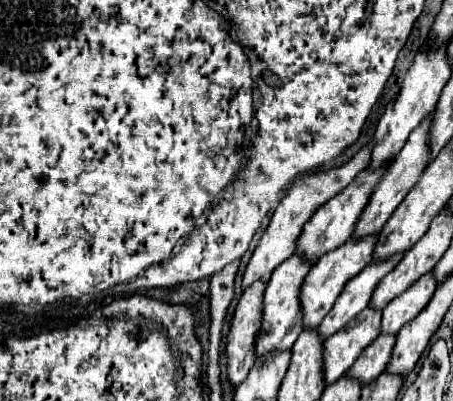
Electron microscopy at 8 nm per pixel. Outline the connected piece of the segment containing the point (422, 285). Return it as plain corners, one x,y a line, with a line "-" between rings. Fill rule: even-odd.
433,270
423,274
411,288
407,288
403,294
393,298
383,308
383,334
397,334
407,322
411,322
431,300
433,292
437,288
437,280
433,276

